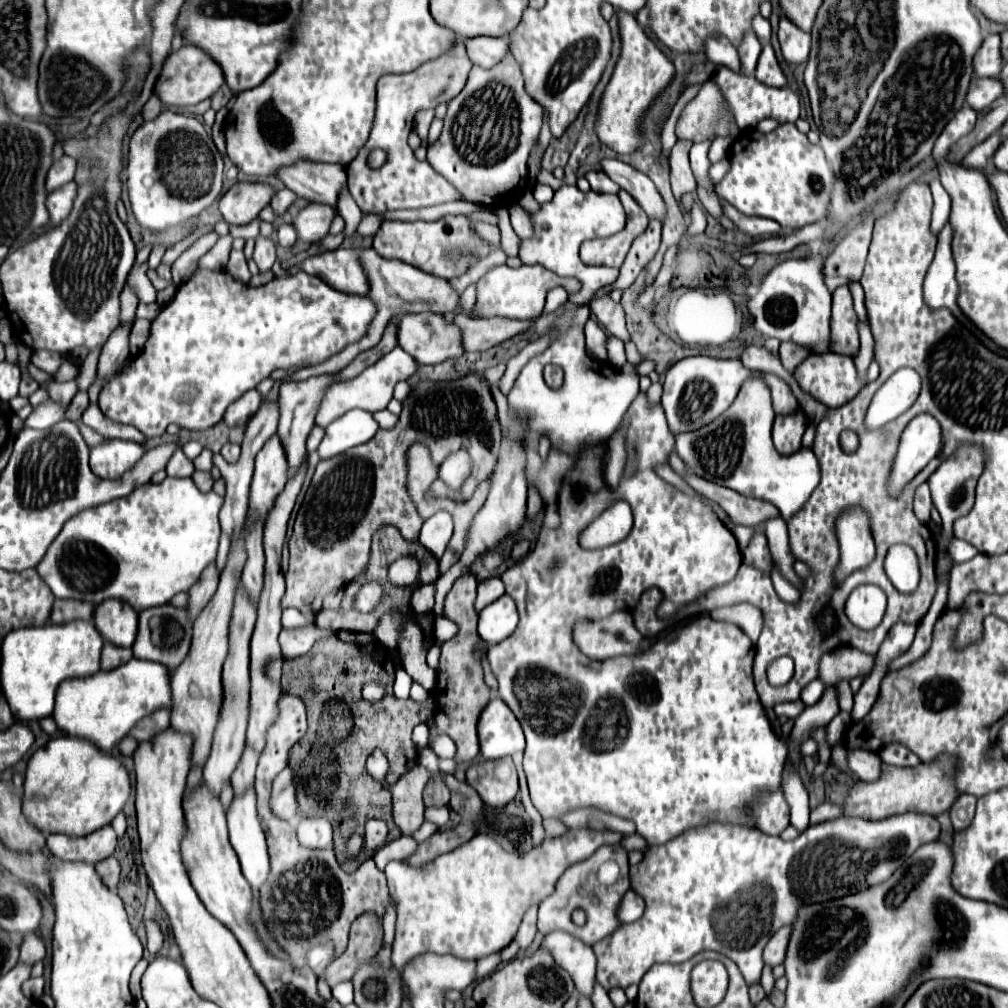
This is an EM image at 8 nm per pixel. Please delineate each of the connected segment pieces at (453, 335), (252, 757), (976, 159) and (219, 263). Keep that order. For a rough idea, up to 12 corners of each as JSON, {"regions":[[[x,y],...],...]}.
{"regions":[[[434,312],[404,314],[398,344],[418,364],[462,354],[460,330]],[[246,746],[232,774],[236,796],[254,788],[256,752]],[[992,134],[964,156],[964,166],[988,168],[1000,146]],[[218,238],[200,258],[200,268],[222,272],[228,264],[232,238]]]}

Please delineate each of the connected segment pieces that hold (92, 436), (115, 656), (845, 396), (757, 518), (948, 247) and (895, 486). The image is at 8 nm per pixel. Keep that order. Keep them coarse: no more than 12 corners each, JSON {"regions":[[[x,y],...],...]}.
{"regions":[[[78,424],[80,434],[84,436],[88,446],[96,446],[104,442],[100,434],[92,428]],[[106,642],[102,670],[114,670],[134,656],[132,648]],[[812,354],[794,370],[804,392],[828,408],[864,388],[854,360]],[[688,472],[686,482],[718,502],[734,524],[762,526],[776,506]],[[952,226],[938,234],[936,258],[924,280],[924,302],[958,318]],[[920,414],[904,428],[888,474],[888,494],[906,484],[942,448],[936,418]]]}

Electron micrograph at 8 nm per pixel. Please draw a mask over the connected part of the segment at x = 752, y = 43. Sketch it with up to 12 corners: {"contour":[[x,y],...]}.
{"contour":[[746,32],[738,54],[742,72],[752,76],[762,46],[756,34]]}

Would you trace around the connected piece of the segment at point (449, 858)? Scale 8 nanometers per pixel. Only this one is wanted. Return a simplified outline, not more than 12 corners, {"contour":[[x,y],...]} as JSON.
{"contour":[[598,830],[506,852],[488,834],[386,866],[392,964],[480,960]]}

